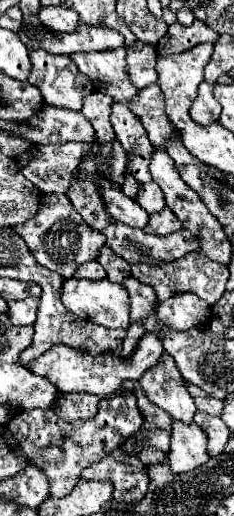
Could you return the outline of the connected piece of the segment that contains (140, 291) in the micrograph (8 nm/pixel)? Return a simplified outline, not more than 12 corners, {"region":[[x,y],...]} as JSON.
{"region":[[135,277],[123,281],[131,295],[131,321],[159,329],[153,289]]}

